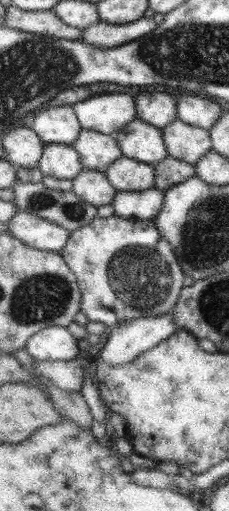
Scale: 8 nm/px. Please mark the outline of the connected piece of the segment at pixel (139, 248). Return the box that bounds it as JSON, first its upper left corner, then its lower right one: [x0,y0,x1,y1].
[58,215,184,327]

